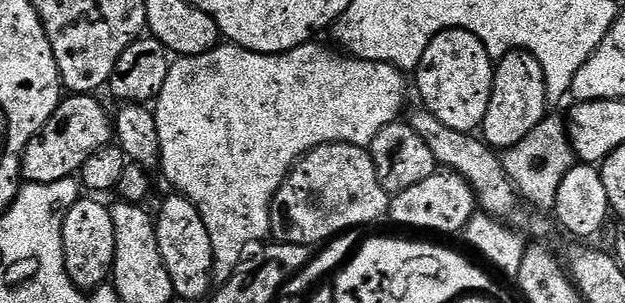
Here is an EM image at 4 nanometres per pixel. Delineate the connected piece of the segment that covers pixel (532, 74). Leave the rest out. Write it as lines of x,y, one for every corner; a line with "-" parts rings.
516,49
514,53
500,57
493,70
491,103
487,103
487,115
483,115
480,128
485,144
494,151
515,147
545,120
545,105
547,106
548,101
543,67
539,67
539,61
533,55

